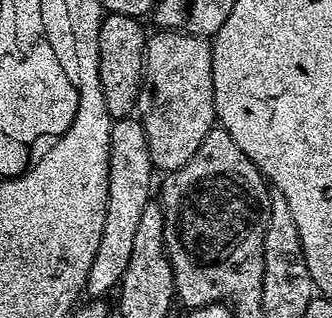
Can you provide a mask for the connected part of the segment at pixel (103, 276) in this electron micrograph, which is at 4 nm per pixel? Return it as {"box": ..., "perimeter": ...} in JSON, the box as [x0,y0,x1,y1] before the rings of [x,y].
{"box":[86,116,154,299],"perimeter":[[[135,116],[131,117],[118,117],[113,120],[112,130],[110,131],[110,175],[108,176],[108,198],[106,199],[106,224],[102,226],[102,240],[98,243],[98,255],[94,255],[94,263],[90,263],[90,275],[88,276],[88,283],[86,286],[86,293],[89,298],[92,299],[100,299],[105,295],[104,293],[108,293],[117,288],[120,284],[120,280],[122,279],[122,275],[126,271],[126,267],[130,263],[130,250],[134,248],[134,234],[136,229],[138,228],[138,222],[140,217],[142,216],[142,207],[146,207],[150,204],[151,195],[154,193],[154,185],[152,189],[152,173],[154,174],[154,166],[152,164],[152,160],[150,159],[150,147],[146,147],[146,131],[142,127],[142,123]]]}

